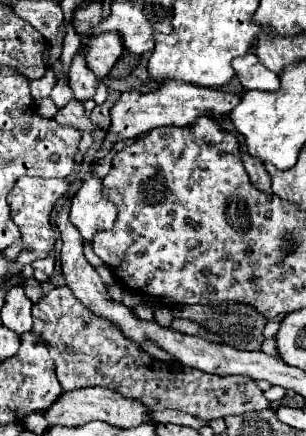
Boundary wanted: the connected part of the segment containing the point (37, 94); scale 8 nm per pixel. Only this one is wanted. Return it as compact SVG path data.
M52 68L40 80L30 80L30 94L32 94L32 98L36 102L42 100L42 98L48 98L54 82L56 82L56 76L54 76L54 70Z

